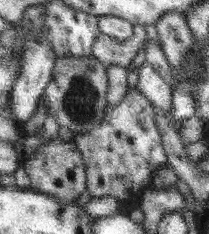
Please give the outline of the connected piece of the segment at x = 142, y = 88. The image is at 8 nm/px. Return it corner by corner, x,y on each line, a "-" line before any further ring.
145,63
144,67
138,69
138,84
136,89
167,116
171,115
172,88
148,63

